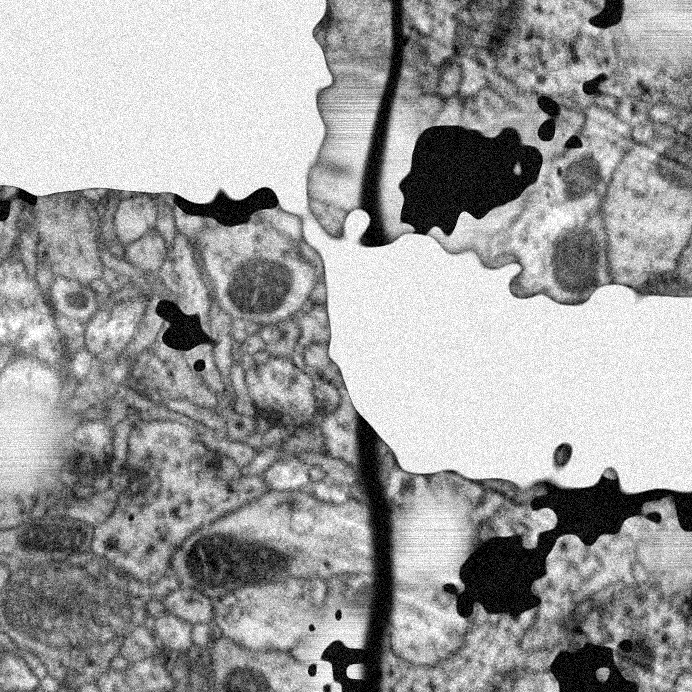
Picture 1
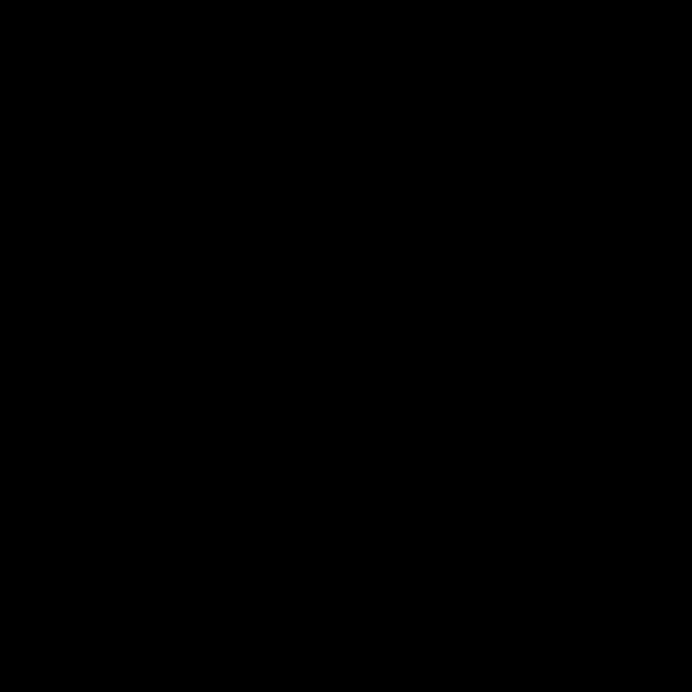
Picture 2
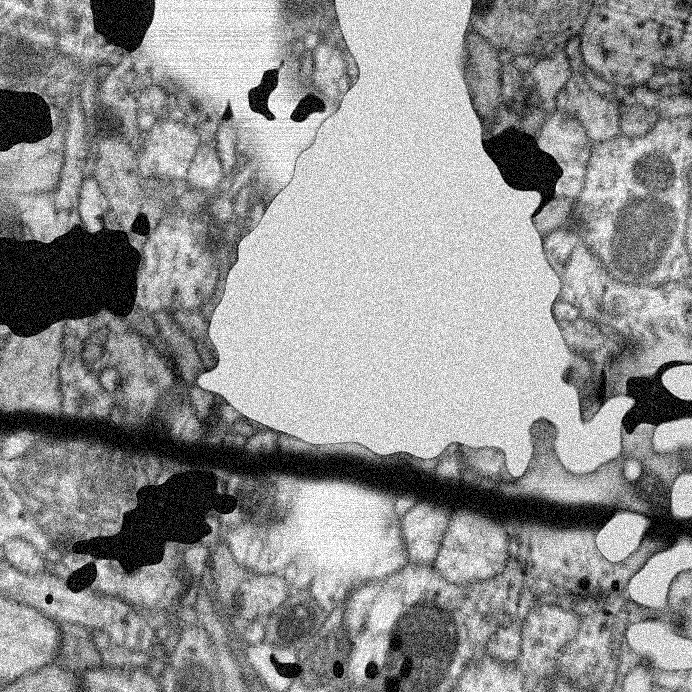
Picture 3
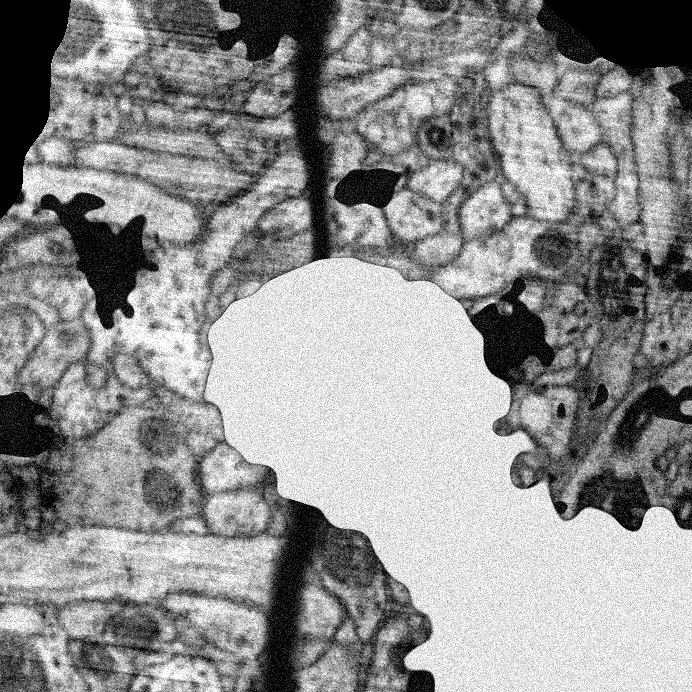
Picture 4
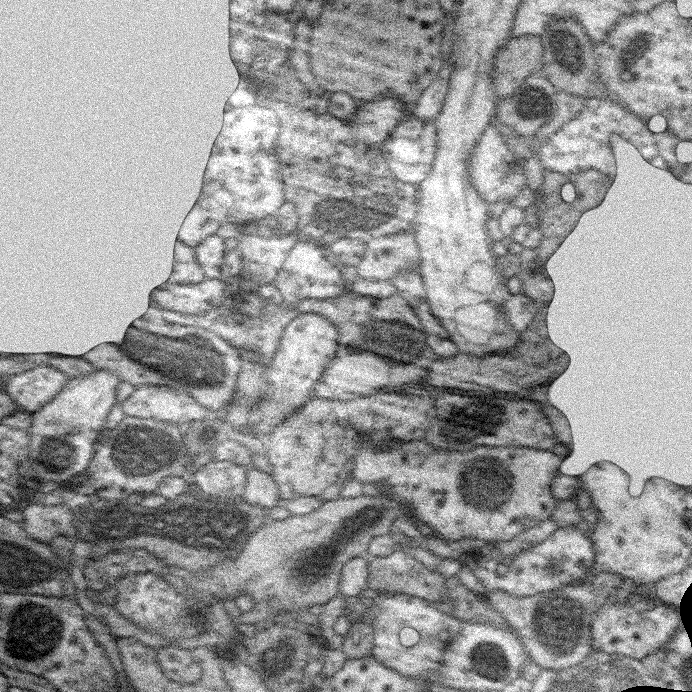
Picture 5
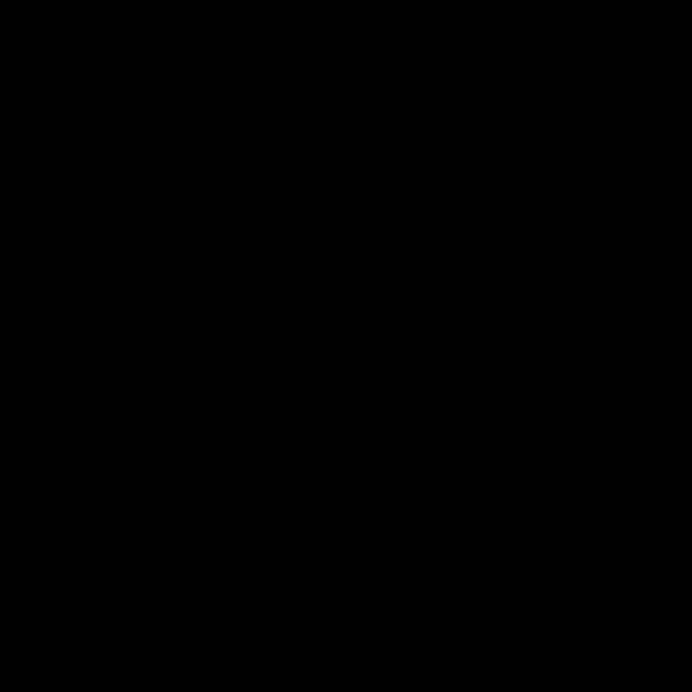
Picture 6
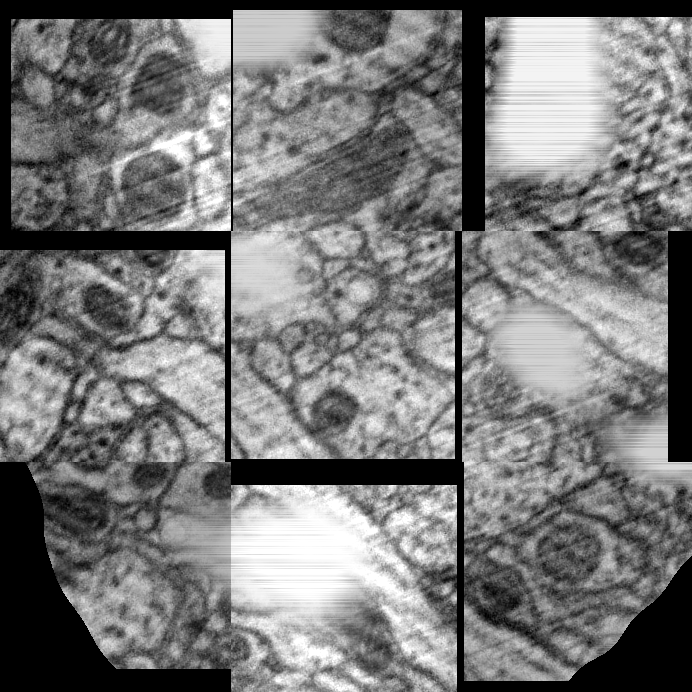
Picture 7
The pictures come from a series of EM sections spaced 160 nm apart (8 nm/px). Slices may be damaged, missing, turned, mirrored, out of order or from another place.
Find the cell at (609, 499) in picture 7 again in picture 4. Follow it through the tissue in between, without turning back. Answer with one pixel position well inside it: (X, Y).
(67, 343)

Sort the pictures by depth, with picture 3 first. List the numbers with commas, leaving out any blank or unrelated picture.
3, 1, 5, 4, 7

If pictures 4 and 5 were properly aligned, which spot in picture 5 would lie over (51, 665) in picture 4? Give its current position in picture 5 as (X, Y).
(583, 26)

